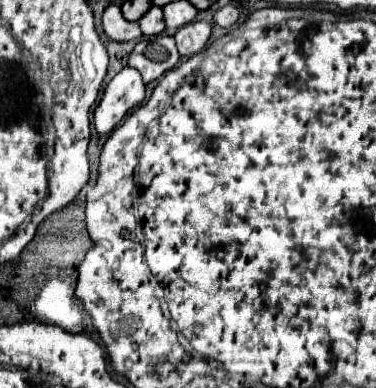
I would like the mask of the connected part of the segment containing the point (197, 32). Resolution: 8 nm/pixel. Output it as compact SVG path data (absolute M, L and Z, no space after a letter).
M197 21L197 23L189 23L183 25L177 33L175 33L175 41L177 41L177 49L183 57L191 57L195 53L199 53L207 39L211 35L211 25L205 21Z

